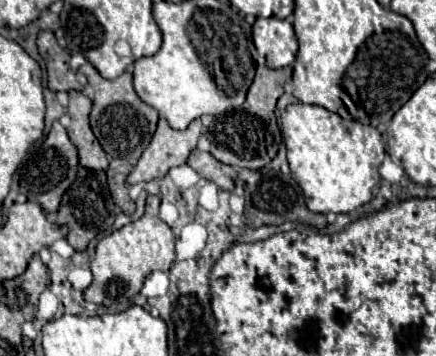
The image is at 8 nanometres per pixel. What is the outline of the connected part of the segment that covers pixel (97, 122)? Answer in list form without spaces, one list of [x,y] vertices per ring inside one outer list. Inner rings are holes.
[[[85,63],[83,67],[79,67],[79,73],[83,73],[87,77],[87,83],[95,89],[93,111],[91,111],[91,129],[93,129],[95,137],[99,139],[101,147],[107,153],[111,153],[113,149],[119,151],[123,157],[127,157],[127,161],[131,161],[131,165],[135,165],[135,161],[141,157],[141,153],[149,145],[151,135],[155,133],[157,119],[159,119],[157,111],[137,97],[135,89],[133,89],[133,75],[127,71],[121,77],[109,81],[109,79],[103,79],[91,63]]]

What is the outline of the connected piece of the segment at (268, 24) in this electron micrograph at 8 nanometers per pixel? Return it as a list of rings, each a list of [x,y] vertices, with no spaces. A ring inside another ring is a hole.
[[[259,17],[253,25],[253,43],[271,69],[287,67],[297,57],[297,37],[287,19]]]

